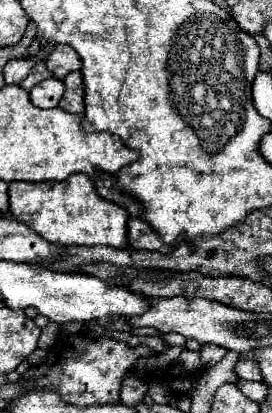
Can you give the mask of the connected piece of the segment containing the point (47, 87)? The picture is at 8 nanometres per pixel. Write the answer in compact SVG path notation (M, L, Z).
M50 78L50 80L42 80L40 84L36 84L30 90L30 100L38 108L56 108L60 98L62 98L62 94L64 94L62 80Z

